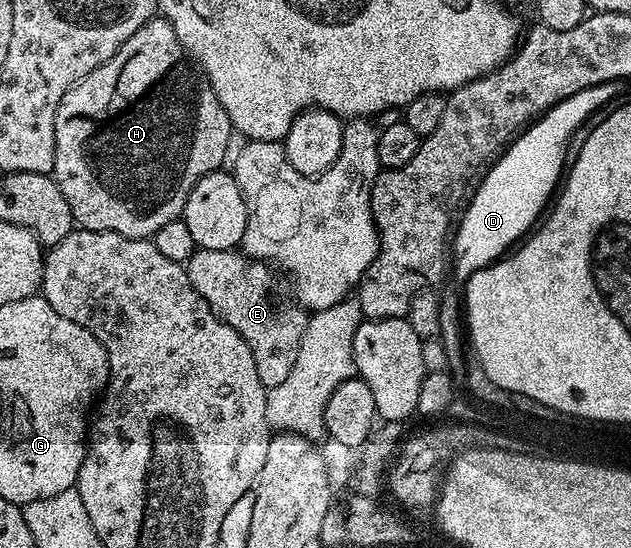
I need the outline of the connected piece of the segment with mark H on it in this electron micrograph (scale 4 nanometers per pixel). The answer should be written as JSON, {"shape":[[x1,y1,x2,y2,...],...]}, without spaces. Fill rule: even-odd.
{"shape":[[161,17,150,19,140,29,136,29,136,33,132,33,132,37,128,37,128,41,120,45,120,49,111,59,104,61,104,65,92,69,88,77,84,77,74,84,68,93,64,93,56,109,54,124,56,125,56,149,52,177,58,182,60,193,64,193,64,201,68,201,72,209,75,224,88,231,120,233,129,239,150,239,156,233,156,229,168,225,168,221,179,219,188,201,188,193,192,193,196,181,222,167,224,148,228,146,228,137,232,130,228,113,224,113,224,105,220,105,208,77,186,54,170,22]]}

